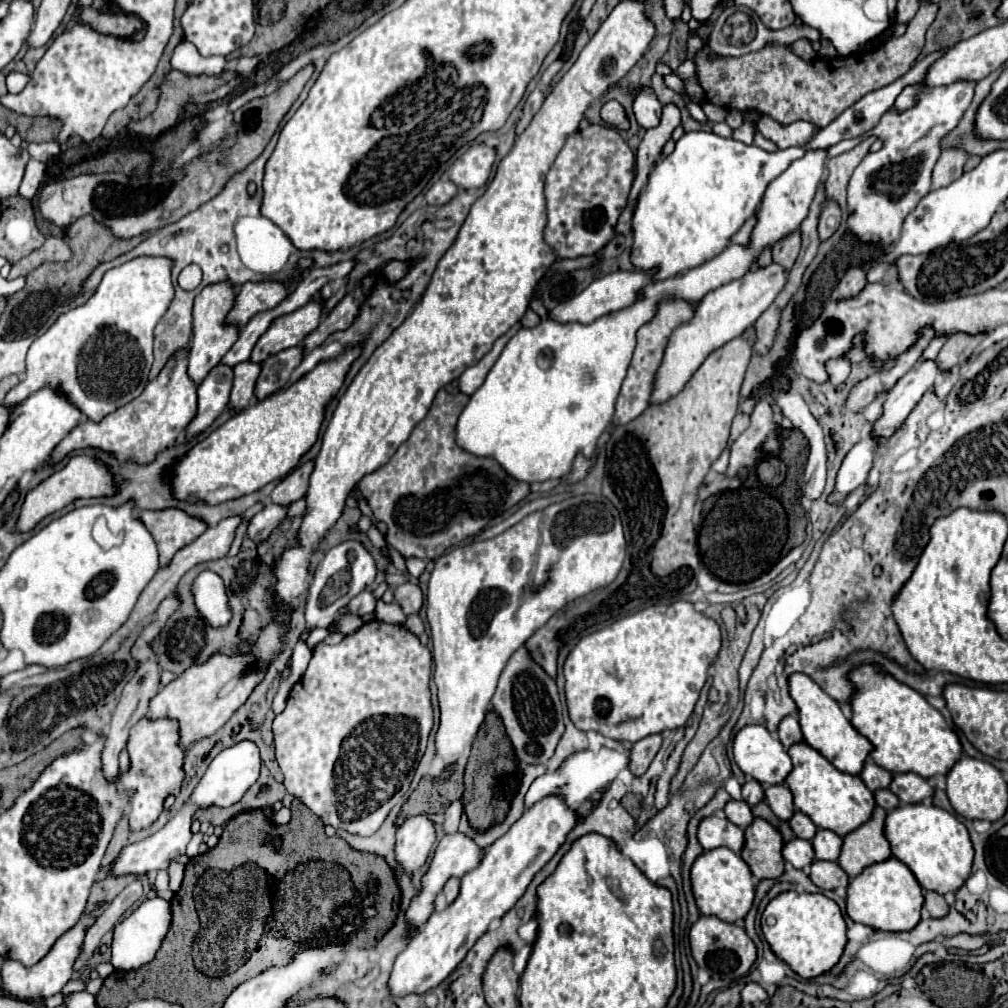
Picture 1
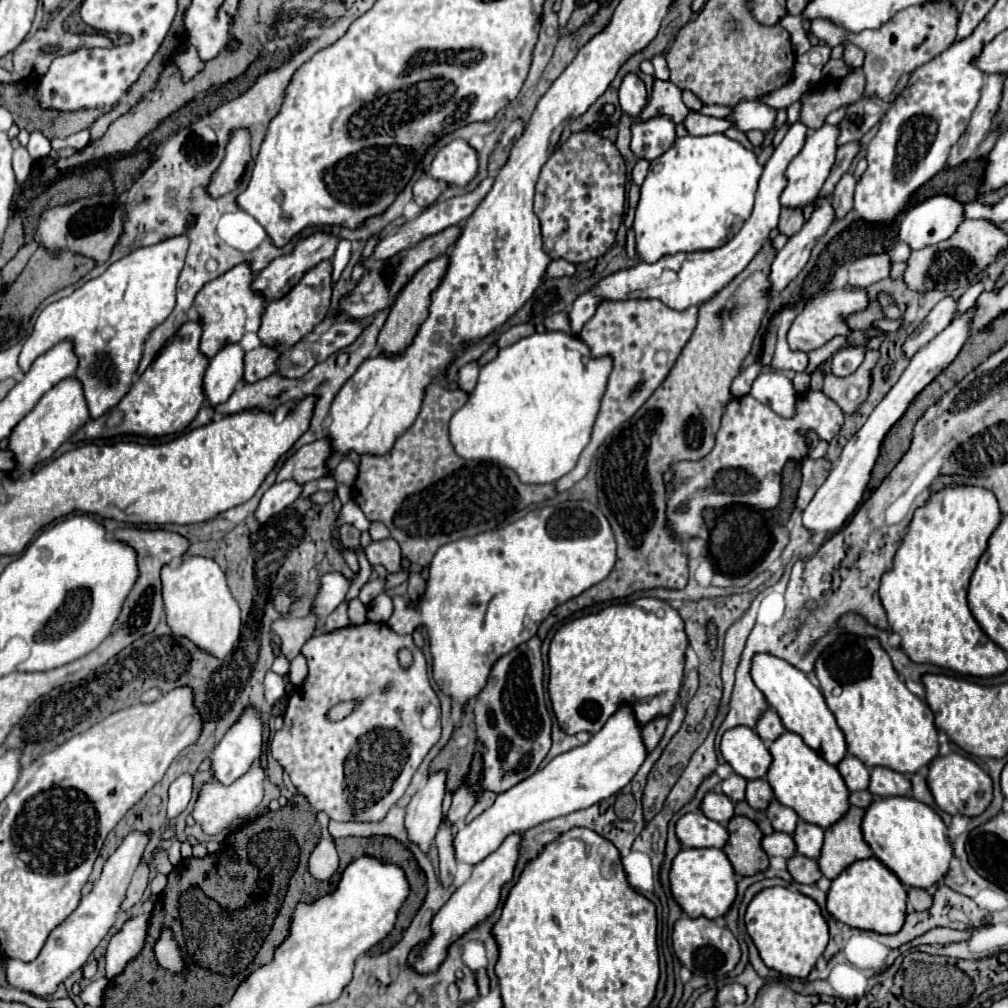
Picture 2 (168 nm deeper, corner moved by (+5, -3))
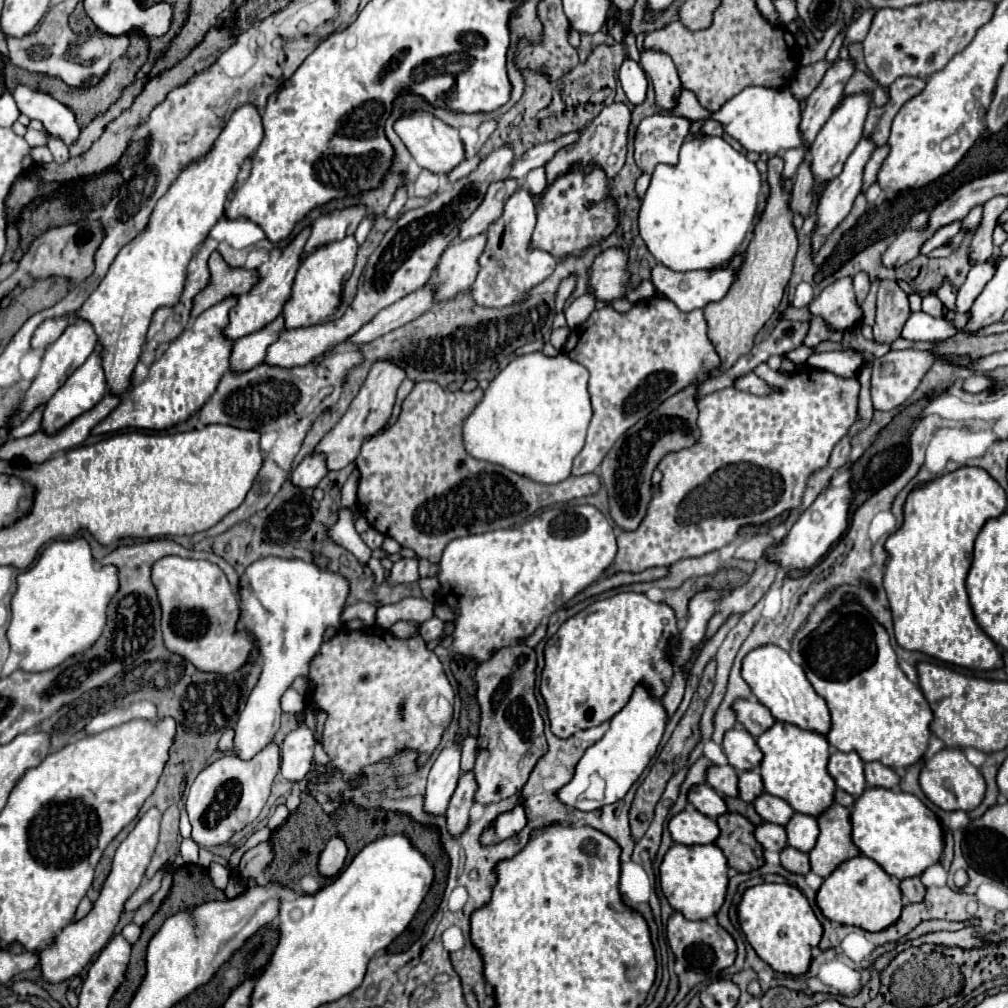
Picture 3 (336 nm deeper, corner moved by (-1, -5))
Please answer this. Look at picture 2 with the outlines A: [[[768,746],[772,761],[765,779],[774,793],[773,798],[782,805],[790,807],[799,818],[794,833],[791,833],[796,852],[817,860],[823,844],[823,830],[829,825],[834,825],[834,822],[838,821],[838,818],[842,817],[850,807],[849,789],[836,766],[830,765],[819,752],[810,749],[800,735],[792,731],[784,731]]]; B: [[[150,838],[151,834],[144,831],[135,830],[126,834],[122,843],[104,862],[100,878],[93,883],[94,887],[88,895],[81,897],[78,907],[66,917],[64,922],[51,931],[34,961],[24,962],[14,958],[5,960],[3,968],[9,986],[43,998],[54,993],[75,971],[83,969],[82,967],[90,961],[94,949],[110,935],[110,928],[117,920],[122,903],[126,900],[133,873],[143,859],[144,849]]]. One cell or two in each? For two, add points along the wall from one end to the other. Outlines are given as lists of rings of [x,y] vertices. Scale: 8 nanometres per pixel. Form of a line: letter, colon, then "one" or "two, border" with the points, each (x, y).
A: two, border (799, 820), (817, 824), (822, 830)
B: one

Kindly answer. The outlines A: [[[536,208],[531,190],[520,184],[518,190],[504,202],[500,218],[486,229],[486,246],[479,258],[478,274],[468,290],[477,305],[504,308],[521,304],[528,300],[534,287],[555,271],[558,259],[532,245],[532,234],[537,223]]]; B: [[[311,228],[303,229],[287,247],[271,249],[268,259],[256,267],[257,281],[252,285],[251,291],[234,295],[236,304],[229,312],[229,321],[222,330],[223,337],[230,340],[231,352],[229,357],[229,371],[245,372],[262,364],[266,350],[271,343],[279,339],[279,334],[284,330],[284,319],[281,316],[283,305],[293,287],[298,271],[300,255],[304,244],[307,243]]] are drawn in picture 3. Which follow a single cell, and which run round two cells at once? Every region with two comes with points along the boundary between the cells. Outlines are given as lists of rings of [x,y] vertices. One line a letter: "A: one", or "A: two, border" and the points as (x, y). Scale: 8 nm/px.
A: one
B: two, border (280, 316), (277, 316), (262, 328), (237, 338), (232, 343)

